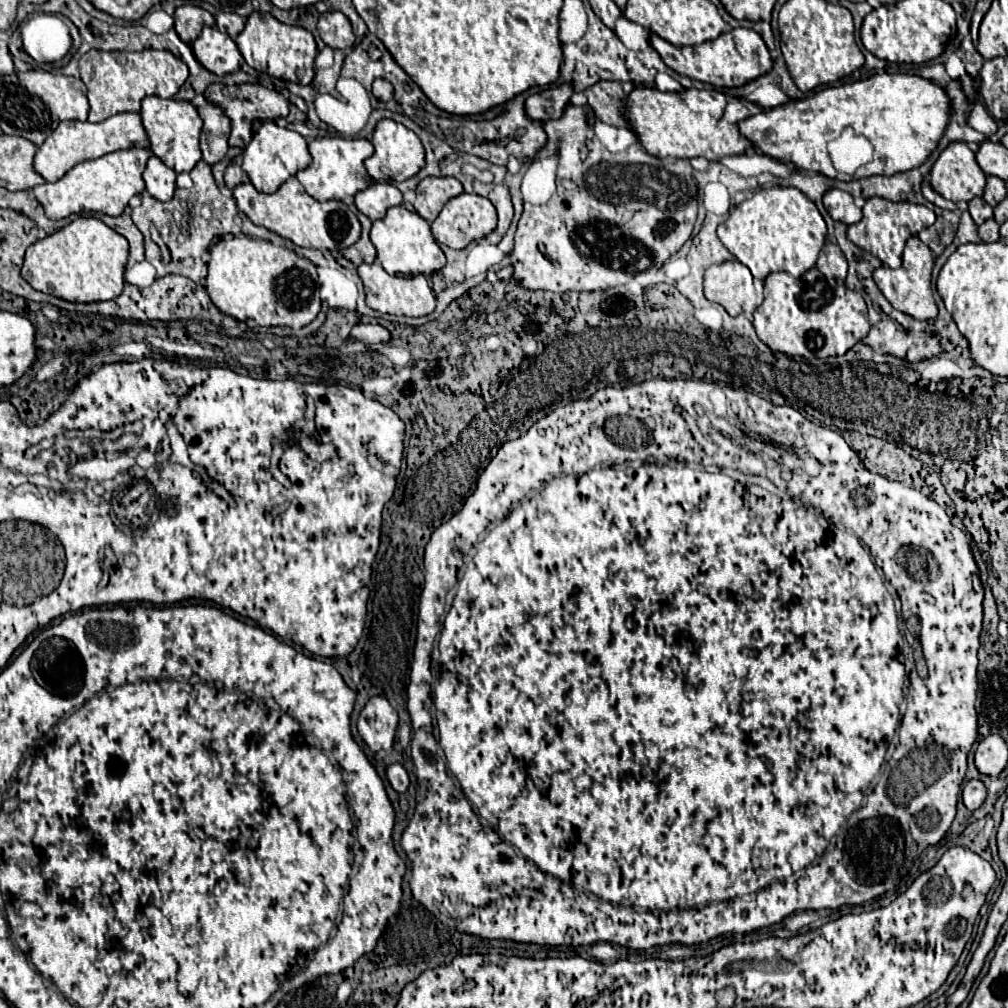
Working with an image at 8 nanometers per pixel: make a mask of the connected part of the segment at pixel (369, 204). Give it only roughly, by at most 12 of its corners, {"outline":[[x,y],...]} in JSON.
{"outline":[[371,183],[355,195],[357,209],[371,221],[401,201],[391,183]]}

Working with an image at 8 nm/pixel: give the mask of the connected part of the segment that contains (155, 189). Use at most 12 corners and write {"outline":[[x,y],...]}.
{"outline":[[151,155],[143,173],[147,193],[169,201],[175,171]]}

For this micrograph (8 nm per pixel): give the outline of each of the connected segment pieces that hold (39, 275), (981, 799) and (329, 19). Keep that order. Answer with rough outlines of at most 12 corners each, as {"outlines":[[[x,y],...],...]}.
{"outlines":[[[77,217],[27,249],[21,275],[65,301],[123,291],[129,243]],[[981,779],[963,787],[963,803],[969,811],[979,809],[987,799]],[[341,11],[319,17],[317,31],[333,49],[355,43],[349,19]]]}

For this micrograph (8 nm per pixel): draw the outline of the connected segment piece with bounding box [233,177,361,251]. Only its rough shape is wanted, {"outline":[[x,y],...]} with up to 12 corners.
{"outline":[[289,177],[275,193],[233,187],[237,207],[299,247],[345,249],[361,223]]}

